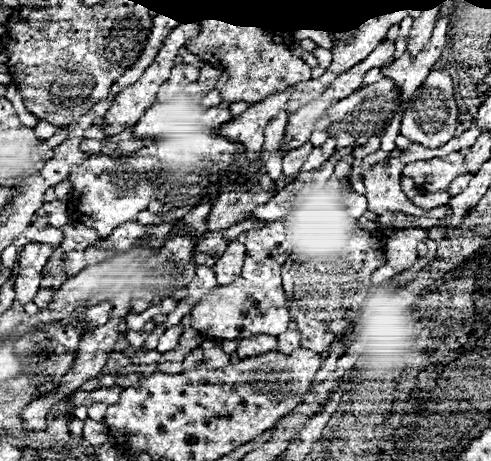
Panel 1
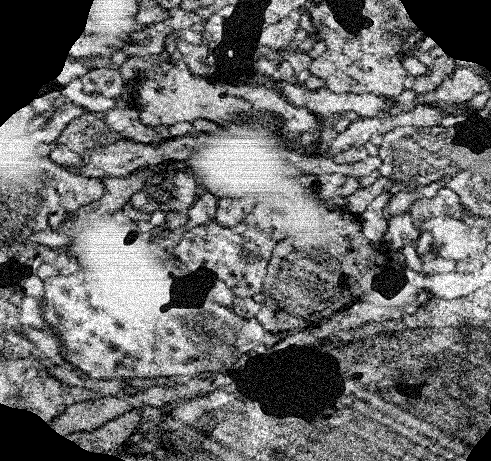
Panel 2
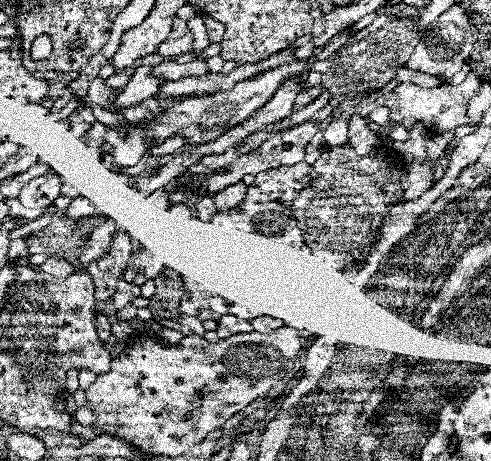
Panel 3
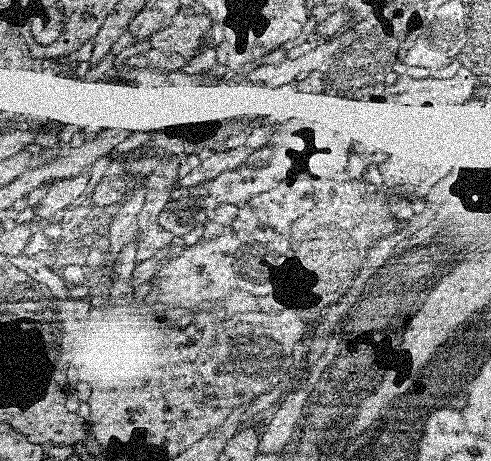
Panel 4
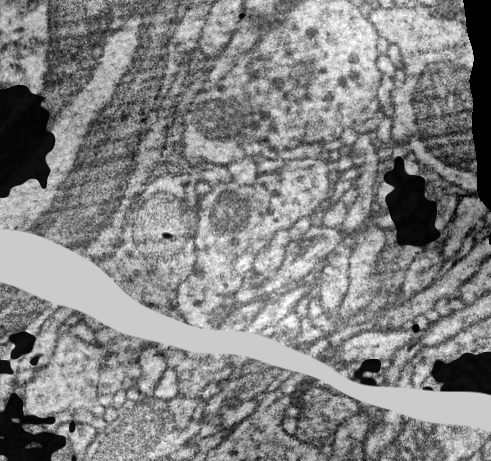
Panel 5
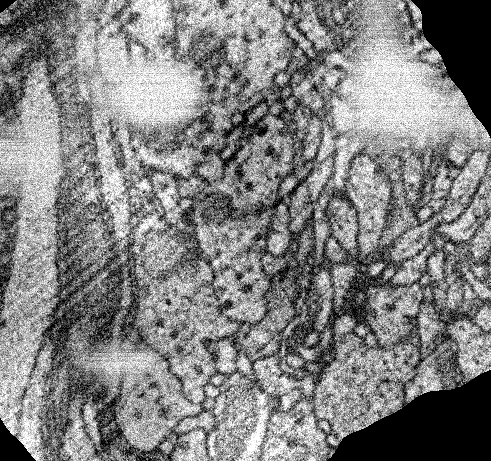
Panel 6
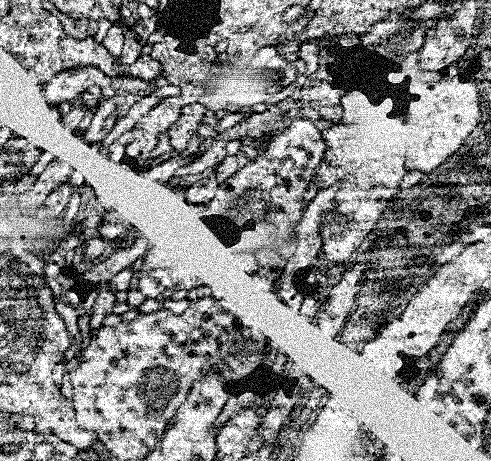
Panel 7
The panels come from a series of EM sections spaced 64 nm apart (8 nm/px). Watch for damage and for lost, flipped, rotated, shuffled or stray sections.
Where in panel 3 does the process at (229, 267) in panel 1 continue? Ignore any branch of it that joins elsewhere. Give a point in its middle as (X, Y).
(231, 197)

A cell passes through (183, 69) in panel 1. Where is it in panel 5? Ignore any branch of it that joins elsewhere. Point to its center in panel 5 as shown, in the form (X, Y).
(321, 411)

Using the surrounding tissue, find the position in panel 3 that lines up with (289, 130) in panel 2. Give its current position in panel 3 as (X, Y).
(235, 116)

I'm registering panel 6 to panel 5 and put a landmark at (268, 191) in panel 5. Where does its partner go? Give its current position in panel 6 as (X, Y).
(238, 171)

